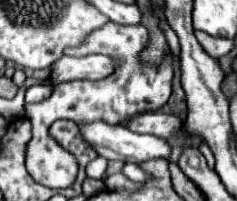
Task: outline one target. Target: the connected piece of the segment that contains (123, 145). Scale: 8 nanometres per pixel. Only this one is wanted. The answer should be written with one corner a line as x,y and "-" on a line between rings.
103,121
79,125
81,135
105,159
119,159
123,163
145,163
149,159
169,159
171,145
167,139
155,135
137,135
123,125
107,125

